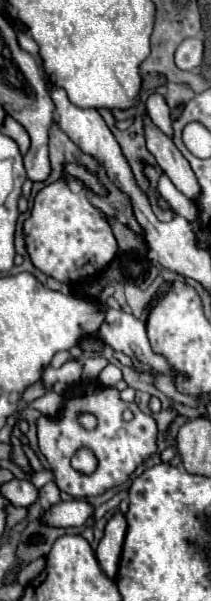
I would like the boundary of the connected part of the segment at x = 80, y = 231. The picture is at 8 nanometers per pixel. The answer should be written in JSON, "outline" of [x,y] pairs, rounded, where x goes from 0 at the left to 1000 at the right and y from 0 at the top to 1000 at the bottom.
{"outline":[[[332,271],[313,275],[313,288],[398,301],[398,318],[379,324],[341,324],[313,301],[265,301],[218,308],[161,331],[161,344],[142,351],[133,368],[114,371],[123,404],[152,438],[199,448],[218,458],[275,468],[370,468],[379,461],[445,458],[493,448],[559,418],[559,404],[531,391],[531,381],[474,348],[455,348],[417,328],[408,314],[493,324],[502,318],[464,304],[455,291],[427,288],[398,275]]]}

